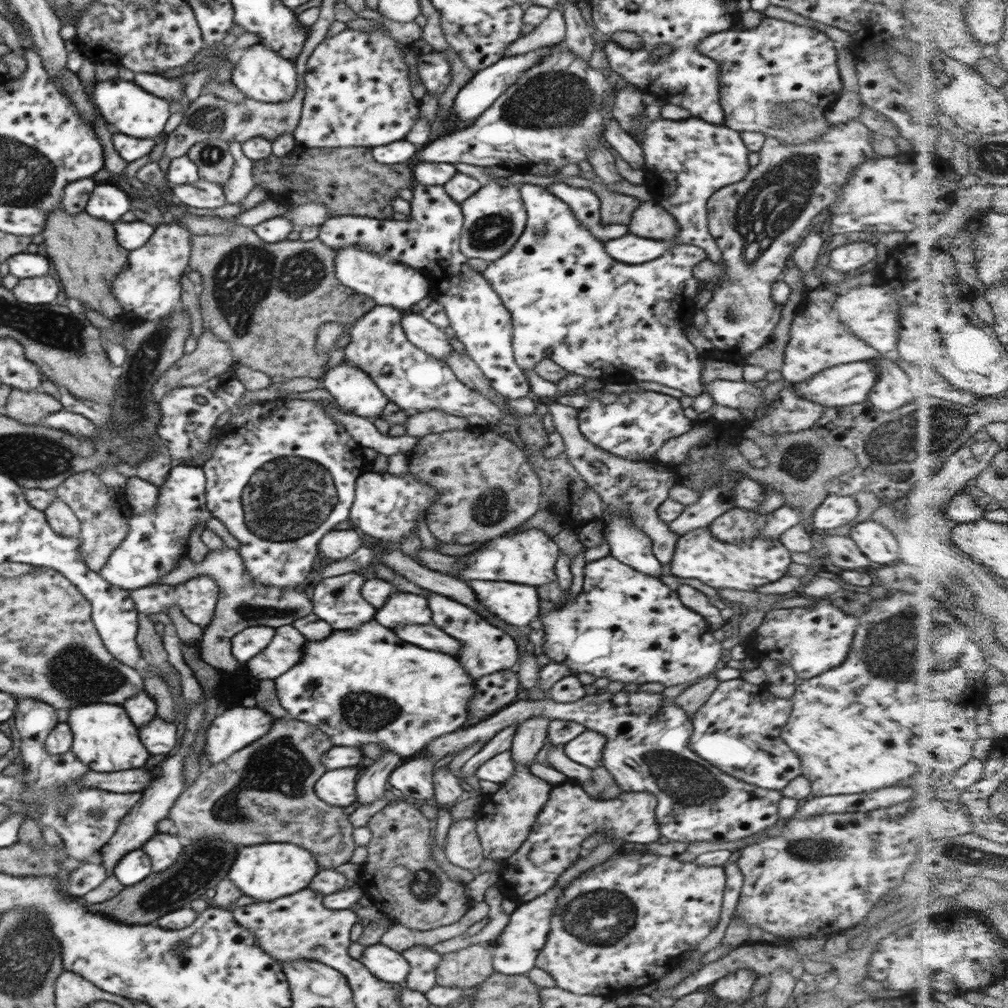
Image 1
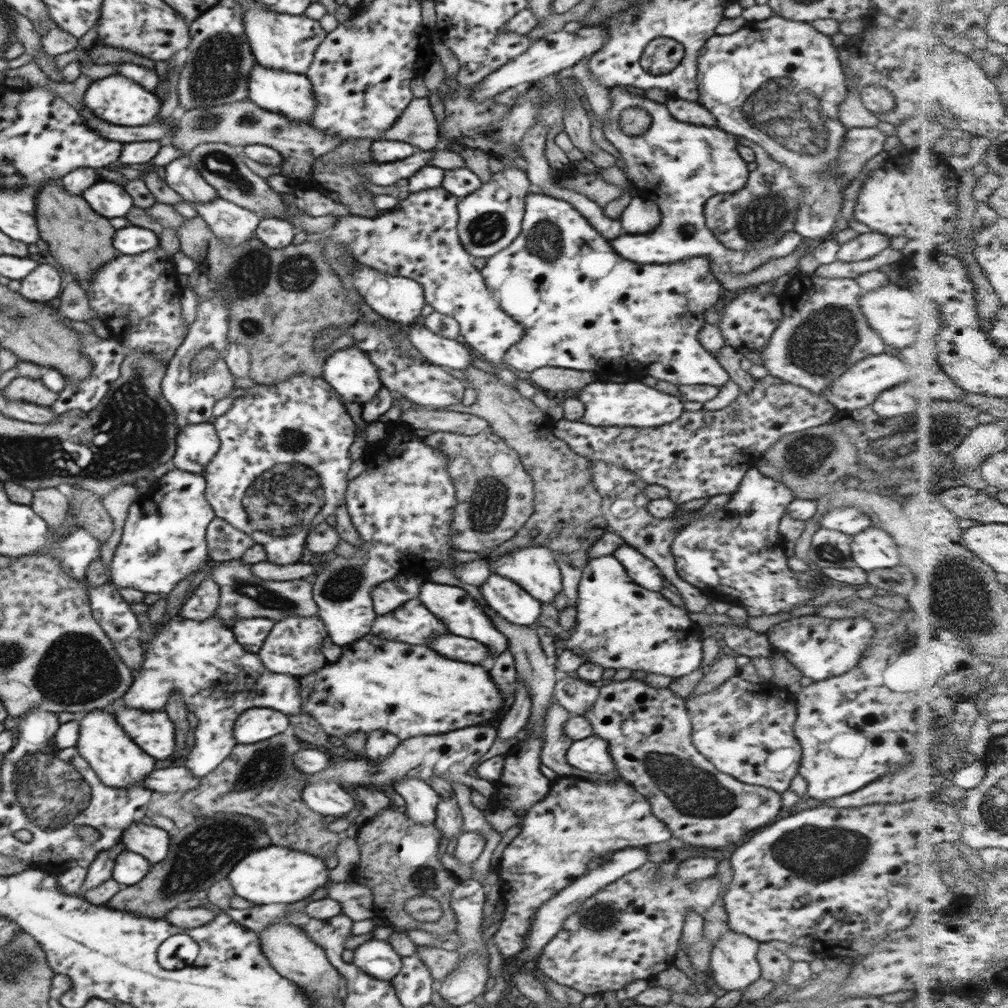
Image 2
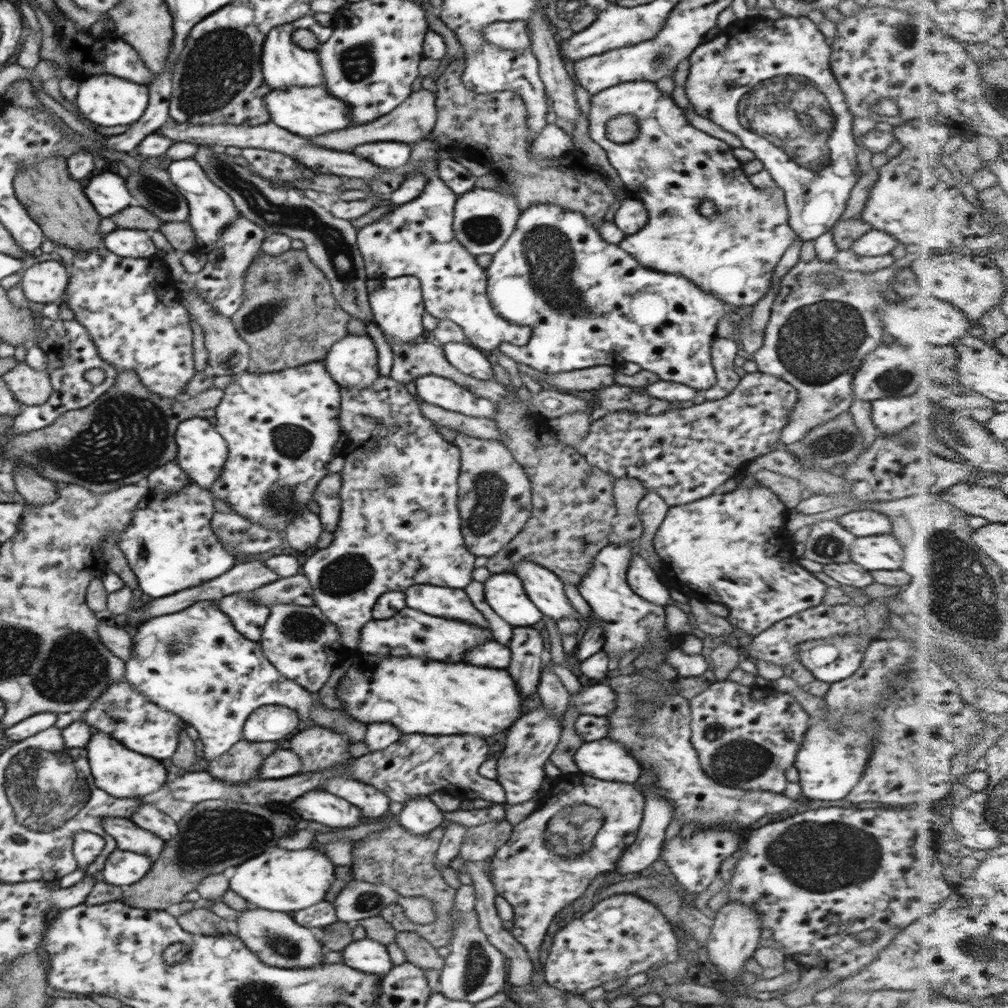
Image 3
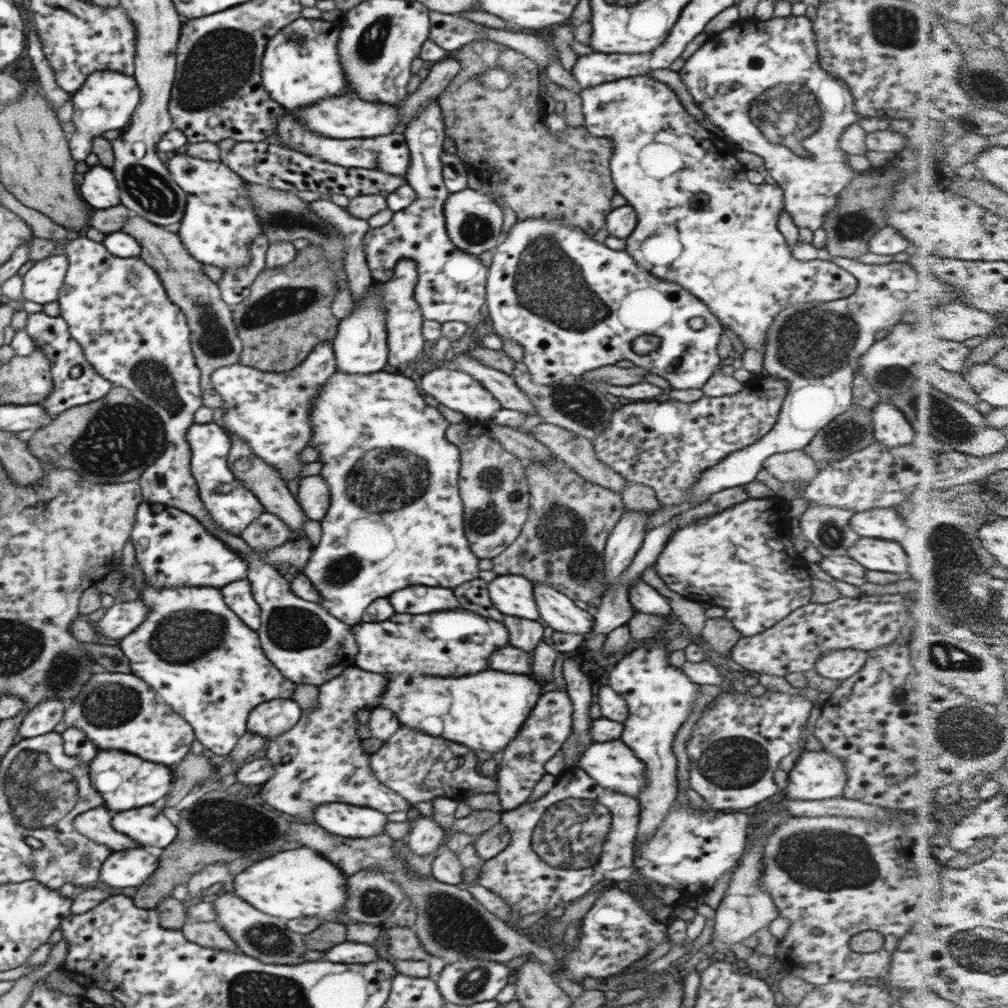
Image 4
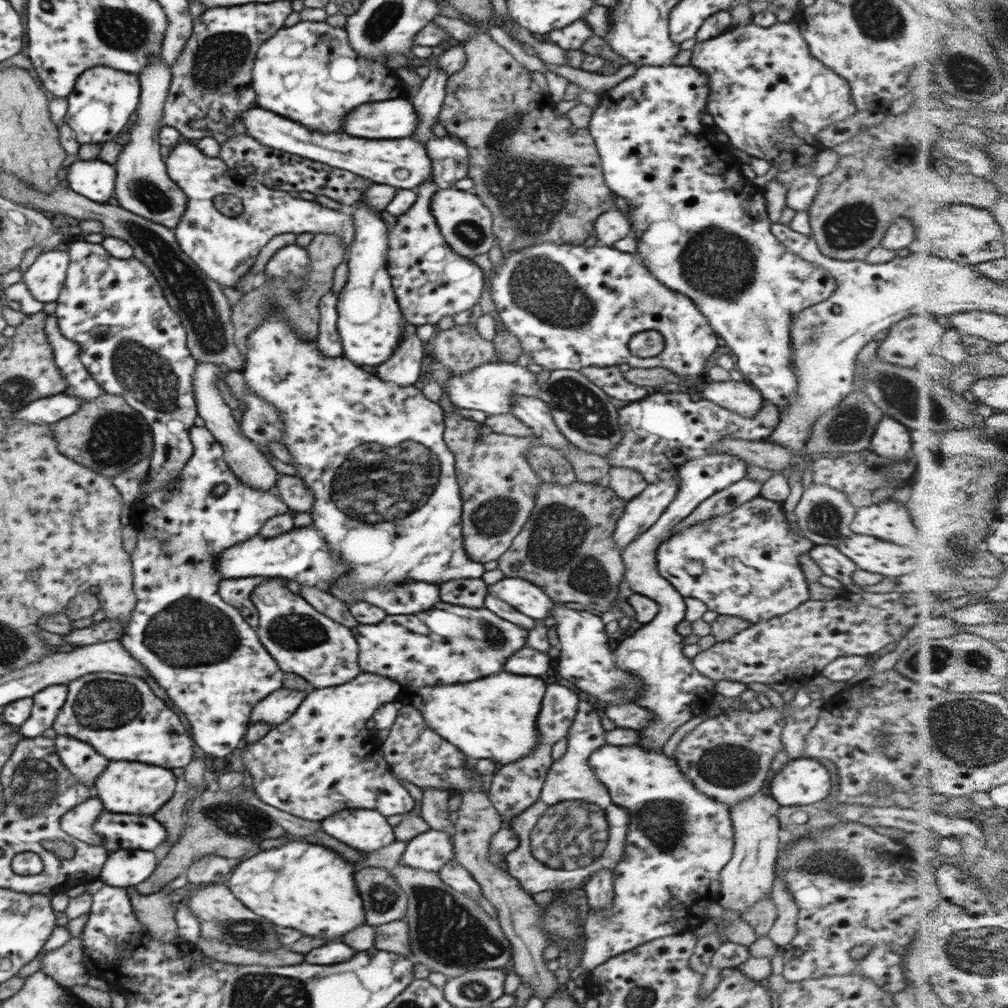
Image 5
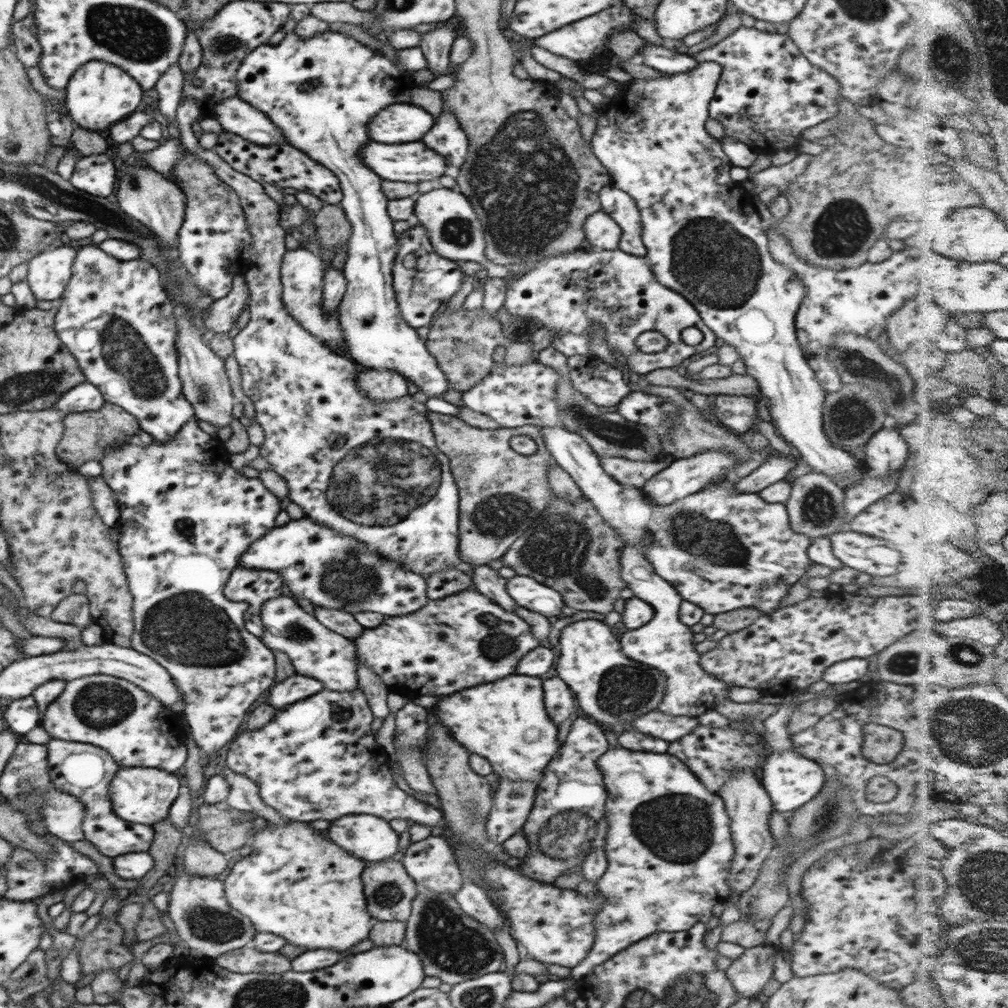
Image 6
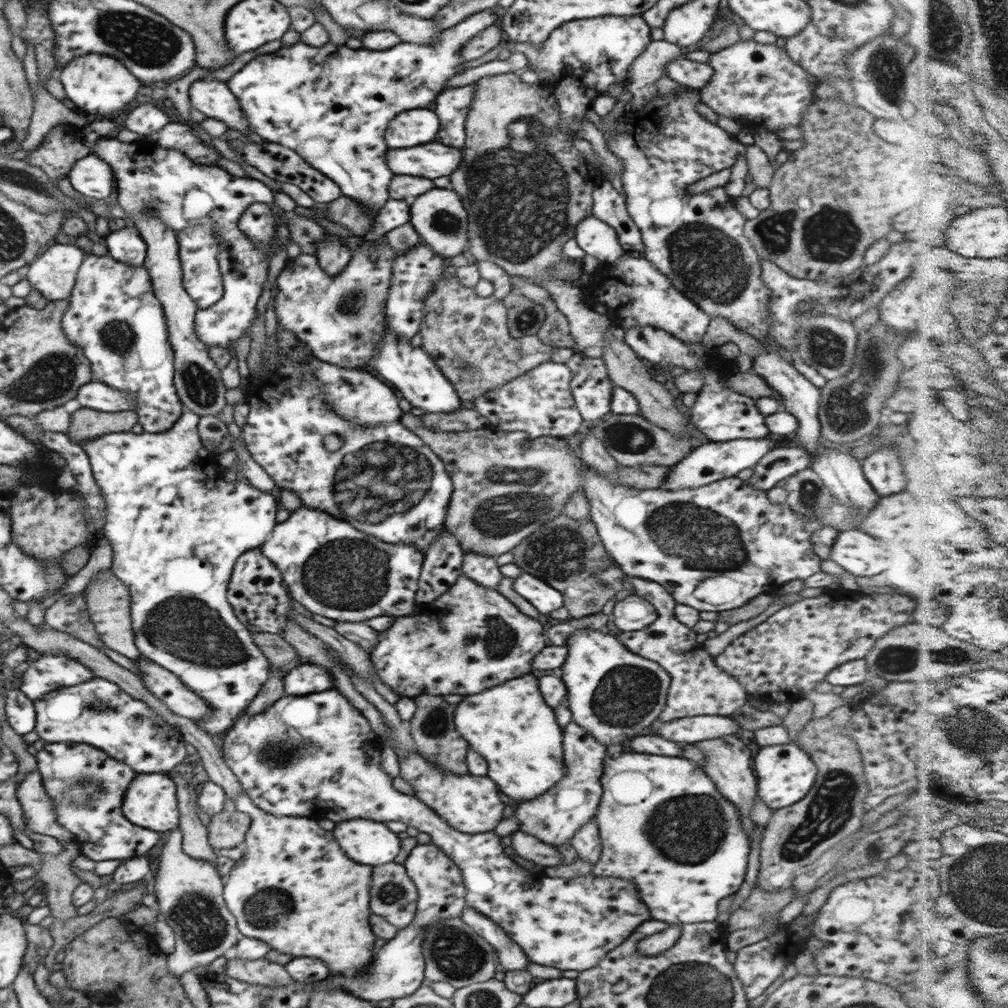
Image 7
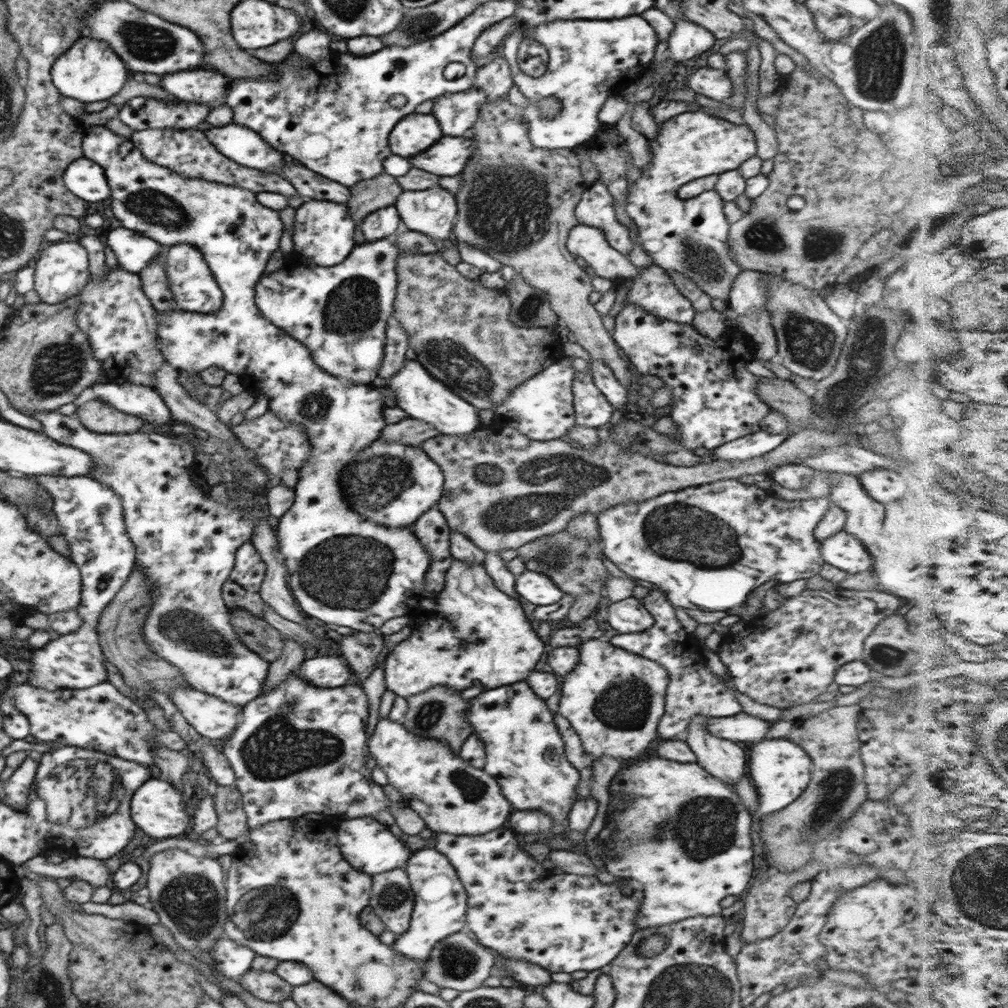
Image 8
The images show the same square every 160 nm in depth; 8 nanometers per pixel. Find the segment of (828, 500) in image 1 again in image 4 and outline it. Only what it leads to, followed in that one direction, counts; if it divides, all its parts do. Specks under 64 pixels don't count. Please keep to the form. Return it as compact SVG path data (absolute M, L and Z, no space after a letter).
M891 507L855 513L849 525L861 537L894 540L895 543L900 542L908 532L904 520L898 516L898 511Z

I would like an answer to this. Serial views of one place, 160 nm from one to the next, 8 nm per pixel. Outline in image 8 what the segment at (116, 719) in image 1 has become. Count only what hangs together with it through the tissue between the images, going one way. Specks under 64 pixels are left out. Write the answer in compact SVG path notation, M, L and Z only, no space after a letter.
M150 778L142 784L132 797L131 819L144 831L146 838L172 839L181 836L192 822L192 816L186 811L188 806L184 795L165 780Z

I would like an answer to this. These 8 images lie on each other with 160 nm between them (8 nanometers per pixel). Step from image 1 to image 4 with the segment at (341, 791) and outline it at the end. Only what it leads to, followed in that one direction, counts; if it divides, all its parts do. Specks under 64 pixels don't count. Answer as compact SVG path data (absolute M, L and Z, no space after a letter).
M342 802L320 804L313 818L324 830L354 839L384 834L388 821L383 812Z

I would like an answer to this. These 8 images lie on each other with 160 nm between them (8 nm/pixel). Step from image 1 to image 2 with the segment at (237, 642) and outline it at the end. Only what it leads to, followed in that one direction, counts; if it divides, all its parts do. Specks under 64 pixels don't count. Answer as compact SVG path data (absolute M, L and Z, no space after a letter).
M264 617L238 619L230 629L244 649L257 654L274 623L274 619Z

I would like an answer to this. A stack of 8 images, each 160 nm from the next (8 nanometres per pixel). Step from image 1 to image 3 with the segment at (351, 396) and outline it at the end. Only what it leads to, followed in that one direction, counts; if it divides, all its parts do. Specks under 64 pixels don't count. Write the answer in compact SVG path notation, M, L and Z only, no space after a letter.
M348 333L331 346L323 363L340 387L363 389L379 376L376 345L368 334Z

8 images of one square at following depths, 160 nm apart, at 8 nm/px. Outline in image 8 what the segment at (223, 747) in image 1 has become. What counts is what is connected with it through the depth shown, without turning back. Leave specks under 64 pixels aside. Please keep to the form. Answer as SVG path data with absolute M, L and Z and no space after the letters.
M318 654L315 658L306 659L296 673L307 683L320 688L348 686L351 679L347 660L334 654Z

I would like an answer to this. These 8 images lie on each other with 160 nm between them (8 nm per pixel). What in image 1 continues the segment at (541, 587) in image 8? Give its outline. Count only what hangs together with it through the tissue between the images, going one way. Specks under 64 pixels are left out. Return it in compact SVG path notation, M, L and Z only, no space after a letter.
M474 580L470 588L490 612L514 626L526 628L541 611L538 590L534 586Z

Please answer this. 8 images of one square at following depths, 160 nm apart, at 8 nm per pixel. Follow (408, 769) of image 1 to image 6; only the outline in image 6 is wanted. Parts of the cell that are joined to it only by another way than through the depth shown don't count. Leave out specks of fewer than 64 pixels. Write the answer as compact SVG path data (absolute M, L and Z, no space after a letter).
M430 835L420 842L411 843L401 859L408 876L436 895L447 892L454 896L466 882L453 848L444 835Z

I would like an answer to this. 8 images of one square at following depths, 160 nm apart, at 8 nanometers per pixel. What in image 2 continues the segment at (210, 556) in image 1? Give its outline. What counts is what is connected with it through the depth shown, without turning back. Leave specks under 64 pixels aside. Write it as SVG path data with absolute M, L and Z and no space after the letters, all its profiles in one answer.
M241 559L224 561L219 566L210 567L208 577L217 582L220 587L220 598L214 616L221 618L228 628L238 619L264 617L275 622L286 616L302 615L316 616L319 608L313 599L313 583L311 579L288 581L262 580L251 573L248 565L242 564Z

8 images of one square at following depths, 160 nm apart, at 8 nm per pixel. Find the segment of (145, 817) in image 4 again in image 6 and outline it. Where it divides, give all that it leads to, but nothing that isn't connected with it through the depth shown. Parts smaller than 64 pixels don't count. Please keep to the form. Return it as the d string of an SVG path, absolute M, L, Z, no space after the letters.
M52 739L46 744L48 749L48 775L56 788L60 788L74 796L84 805L85 813L82 818L82 830L85 840L92 843L100 853L112 860L127 853L147 852L155 838L154 829L147 824L135 824L122 820L112 810L112 801L108 794L108 784L118 772L119 764L112 756L94 747L92 744L71 743L66 740Z

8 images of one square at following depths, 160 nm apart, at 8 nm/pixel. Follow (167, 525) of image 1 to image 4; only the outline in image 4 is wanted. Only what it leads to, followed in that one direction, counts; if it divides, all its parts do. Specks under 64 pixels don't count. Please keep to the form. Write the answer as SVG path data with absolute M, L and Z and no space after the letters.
M143 500L138 506L131 532L135 558L145 574L146 583L151 587L216 587L247 576L249 562L231 546L210 534L199 520L161 503Z

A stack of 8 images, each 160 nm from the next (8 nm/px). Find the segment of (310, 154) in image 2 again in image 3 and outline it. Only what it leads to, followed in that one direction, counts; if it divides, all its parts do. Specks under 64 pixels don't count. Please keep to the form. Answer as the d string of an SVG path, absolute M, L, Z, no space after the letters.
M422 88L419 91L414 91L401 105L396 106L393 111L378 117L372 122L327 132L320 136L310 136L307 139L316 146L347 153L351 152L355 146L369 142L398 141L411 144L430 135L436 119L435 95L431 91Z

